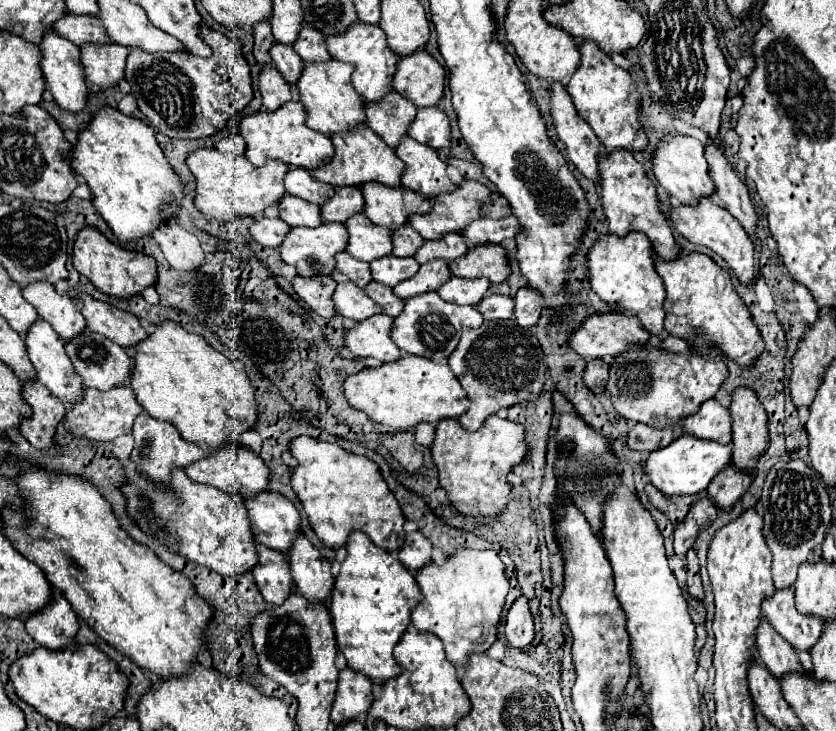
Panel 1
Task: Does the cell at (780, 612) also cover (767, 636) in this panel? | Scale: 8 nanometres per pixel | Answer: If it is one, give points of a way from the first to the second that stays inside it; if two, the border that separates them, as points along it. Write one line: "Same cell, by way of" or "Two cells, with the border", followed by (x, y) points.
Two cells, with the border (763, 617), (766, 617), (769, 620), (769, 623), (772, 624), (772, 626), (776, 629), (776, 632), (778, 632), (778, 634), (781, 634), (798, 651)

